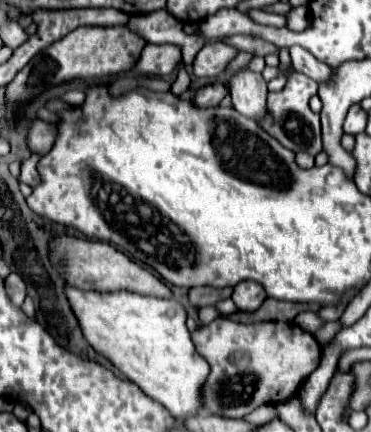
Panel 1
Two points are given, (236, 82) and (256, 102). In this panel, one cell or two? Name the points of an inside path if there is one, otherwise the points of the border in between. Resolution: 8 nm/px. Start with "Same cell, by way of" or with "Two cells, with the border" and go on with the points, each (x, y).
Same cell, by way of (245, 91)

